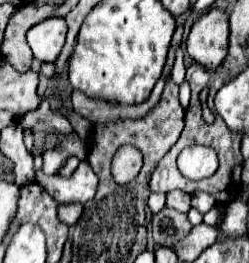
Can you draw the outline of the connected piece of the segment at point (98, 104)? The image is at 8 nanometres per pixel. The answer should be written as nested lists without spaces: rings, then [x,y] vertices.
[[[177,26],[172,37],[163,73],[147,101],[143,101],[139,105],[111,105],[111,103],[105,103],[105,101],[93,101],[81,91],[73,91],[73,109],[75,109],[75,113],[89,119],[93,125],[107,125],[107,123],[113,123],[113,121],[119,121],[119,119],[141,119],[143,115],[147,115],[147,111],[151,111],[155,107],[155,103],[159,103],[173,68],[175,53],[182,41],[182,35],[183,26]]]

